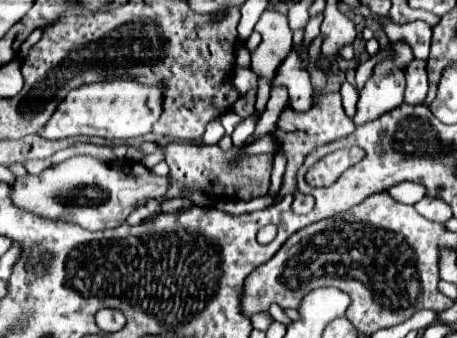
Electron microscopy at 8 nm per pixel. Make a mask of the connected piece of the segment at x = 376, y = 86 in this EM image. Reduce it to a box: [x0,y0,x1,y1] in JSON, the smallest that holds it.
[354,43,414,127]

